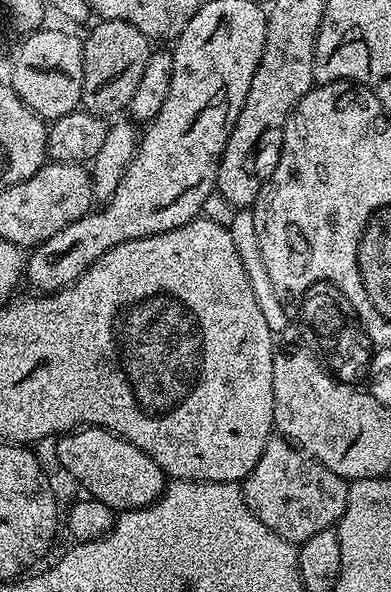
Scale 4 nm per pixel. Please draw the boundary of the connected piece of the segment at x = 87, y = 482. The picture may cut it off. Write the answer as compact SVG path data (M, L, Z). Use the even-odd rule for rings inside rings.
M82 426L64 433L56 444L58 462L89 491L86 493L92 499L111 506L118 513L154 504L167 487L165 473L142 448L114 436L105 428Z

